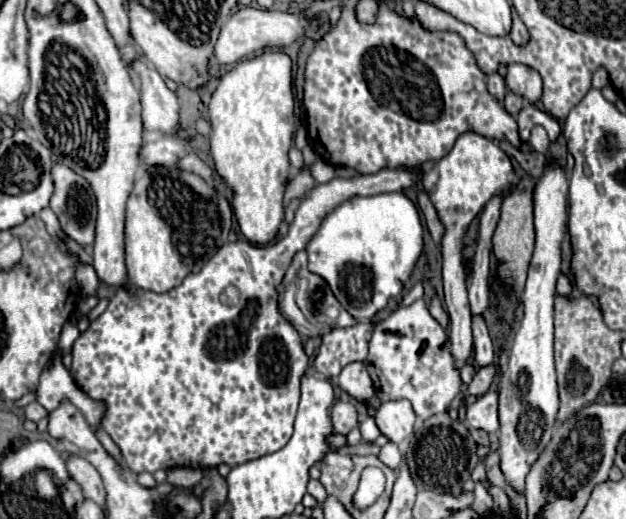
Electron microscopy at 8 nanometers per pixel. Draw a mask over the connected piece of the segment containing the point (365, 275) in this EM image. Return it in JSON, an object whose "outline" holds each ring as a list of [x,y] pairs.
{"outline":[[[382,193],[372,197],[352,197],[336,207],[330,215],[324,217],[318,233],[310,239],[308,251],[308,269],[328,281],[332,293],[342,303],[342,307],[356,321],[370,321],[378,311],[382,311],[390,299],[398,297],[410,279],[420,255],[422,255],[422,223],[414,203],[404,193]]]}

